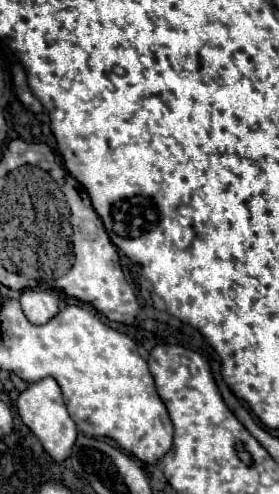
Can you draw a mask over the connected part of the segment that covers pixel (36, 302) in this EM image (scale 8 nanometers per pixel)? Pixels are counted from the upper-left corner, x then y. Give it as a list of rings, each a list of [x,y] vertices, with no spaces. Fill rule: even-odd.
[[[22,291],[20,305],[32,325],[44,325],[60,311],[60,301],[52,291]]]

